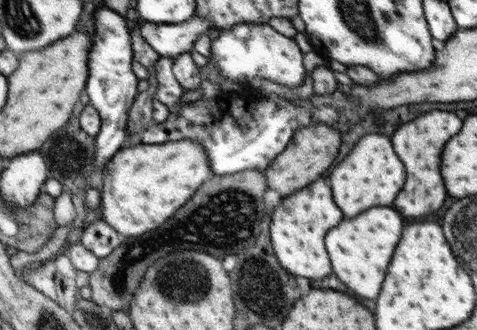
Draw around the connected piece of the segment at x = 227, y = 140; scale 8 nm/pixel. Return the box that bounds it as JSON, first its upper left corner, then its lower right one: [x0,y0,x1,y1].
[137,57,311,176]

